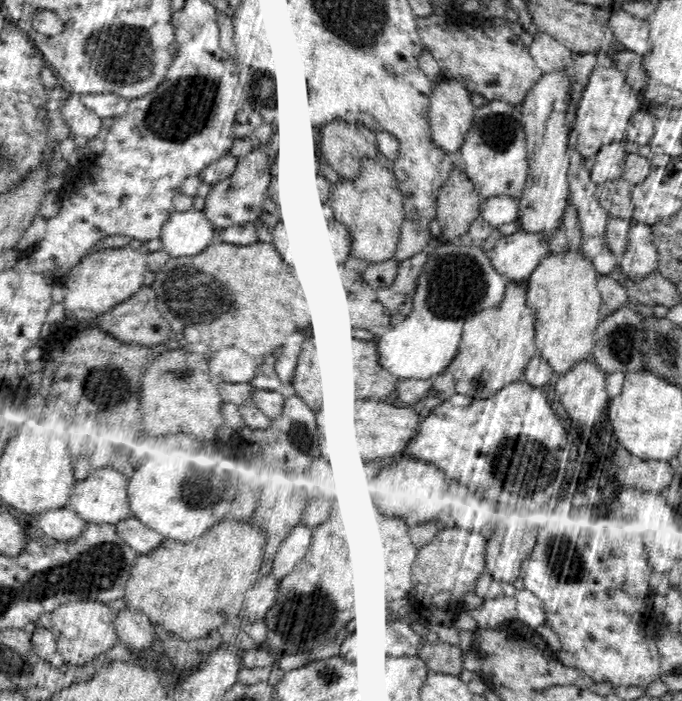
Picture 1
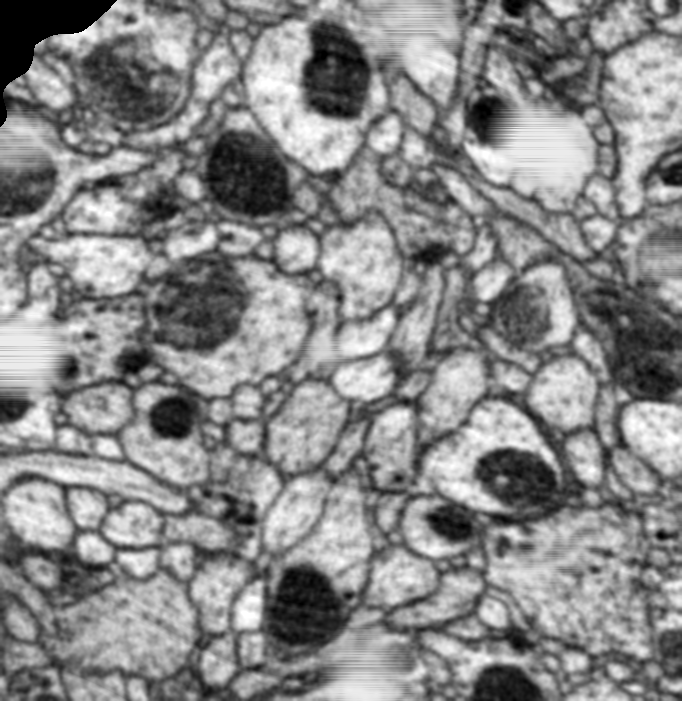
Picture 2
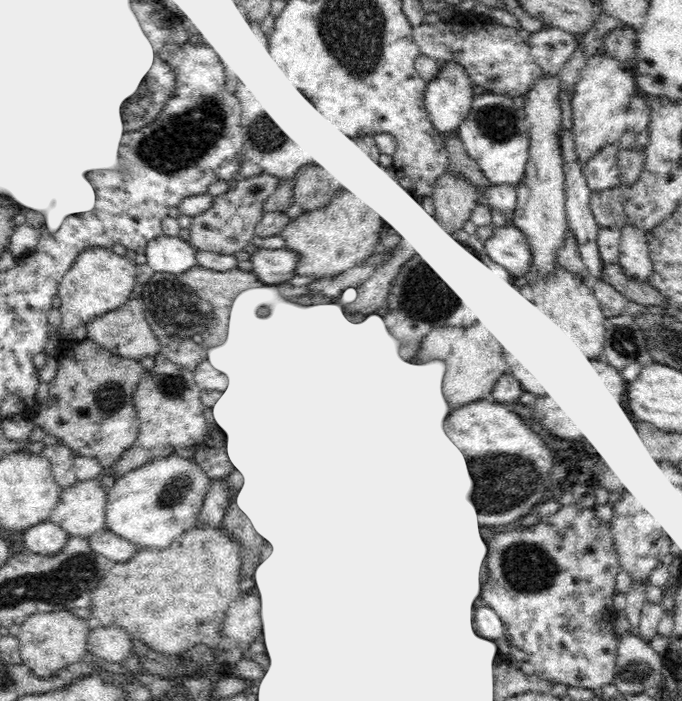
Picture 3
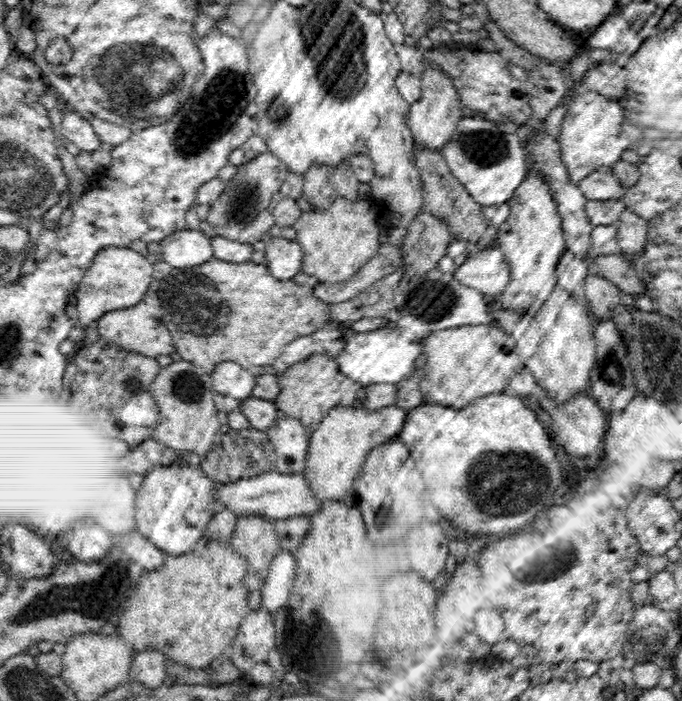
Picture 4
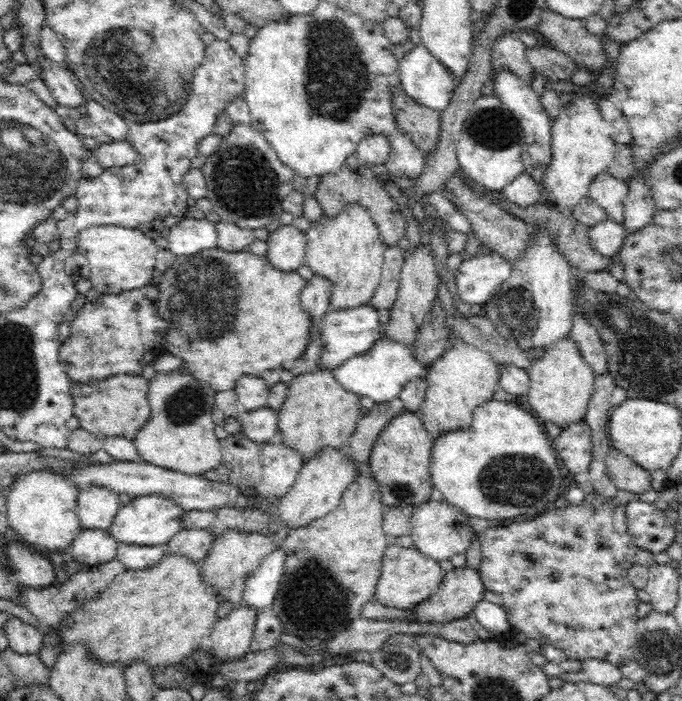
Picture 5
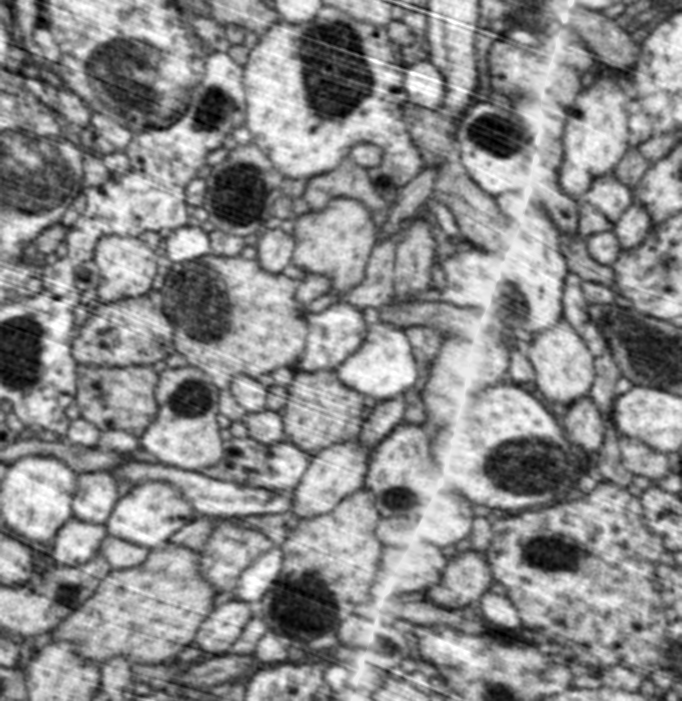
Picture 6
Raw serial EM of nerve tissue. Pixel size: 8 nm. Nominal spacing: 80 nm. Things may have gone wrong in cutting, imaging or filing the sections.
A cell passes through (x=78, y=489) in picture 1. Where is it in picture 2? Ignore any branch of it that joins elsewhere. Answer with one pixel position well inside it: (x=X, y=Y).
(x=87, y=507)

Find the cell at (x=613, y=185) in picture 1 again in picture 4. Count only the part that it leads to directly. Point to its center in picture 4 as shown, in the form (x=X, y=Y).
(x=606, y=213)

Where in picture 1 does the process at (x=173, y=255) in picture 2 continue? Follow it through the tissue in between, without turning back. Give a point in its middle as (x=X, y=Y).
(x=186, y=234)

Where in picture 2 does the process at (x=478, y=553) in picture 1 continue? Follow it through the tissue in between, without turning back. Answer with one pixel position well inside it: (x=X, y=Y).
(x=400, y=578)

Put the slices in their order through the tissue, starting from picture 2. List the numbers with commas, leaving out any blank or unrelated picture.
2, 5, 6, 4, 3, 1

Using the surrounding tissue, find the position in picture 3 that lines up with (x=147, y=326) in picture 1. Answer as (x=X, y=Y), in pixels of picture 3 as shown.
(x=140, y=335)

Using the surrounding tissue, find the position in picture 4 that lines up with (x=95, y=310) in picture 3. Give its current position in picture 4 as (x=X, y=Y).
(x=113, y=309)

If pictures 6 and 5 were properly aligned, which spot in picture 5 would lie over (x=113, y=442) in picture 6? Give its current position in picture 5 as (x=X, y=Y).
(x=112, y=450)

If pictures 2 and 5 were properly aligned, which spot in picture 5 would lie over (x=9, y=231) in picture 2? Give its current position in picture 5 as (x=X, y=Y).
(x=23, y=219)

